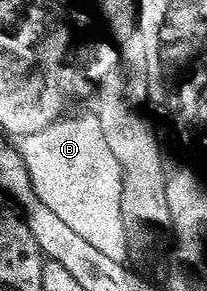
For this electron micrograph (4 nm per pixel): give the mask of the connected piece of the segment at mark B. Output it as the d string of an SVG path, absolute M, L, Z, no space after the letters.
M94 112L84 117L64 116L49 127L41 127L41 131L33 131L33 135L18 138L17 148L21 159L25 159L25 167L29 171L29 179L45 207L51 208L64 223L69 223L77 235L89 239L93 247L99 248L104 255L112 259L126 262L129 238L127 228L121 215L121 195L123 194L123 172L121 163L113 156L109 143L105 143L105 135L101 135L101 119Z

